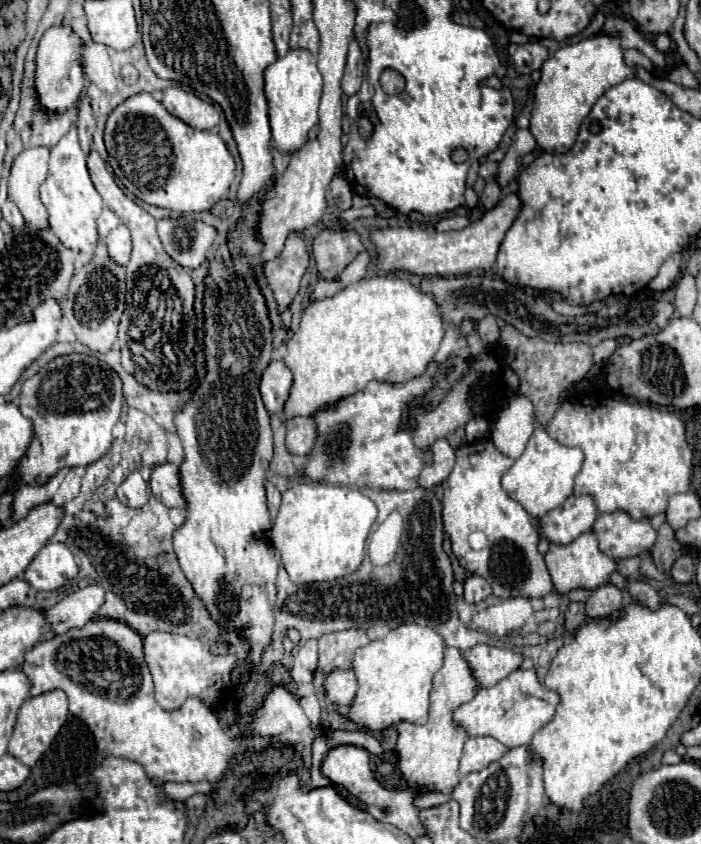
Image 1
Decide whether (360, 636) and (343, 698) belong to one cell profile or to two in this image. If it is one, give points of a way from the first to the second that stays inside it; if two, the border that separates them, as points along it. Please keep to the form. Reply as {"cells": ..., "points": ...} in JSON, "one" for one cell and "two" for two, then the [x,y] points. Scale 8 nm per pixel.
{"cells":"two","points":[[323,677],[332,674],[332,671],[335,670],[353,669]]}

